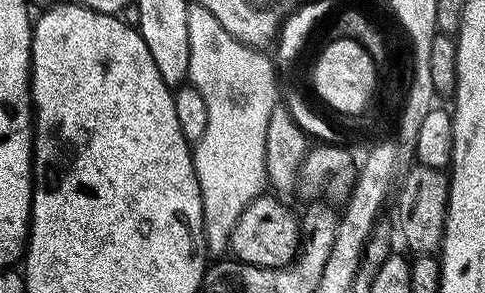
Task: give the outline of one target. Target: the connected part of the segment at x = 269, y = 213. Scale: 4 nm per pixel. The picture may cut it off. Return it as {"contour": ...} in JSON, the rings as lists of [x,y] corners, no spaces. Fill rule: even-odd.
{"contour":[[[274,193],[258,195],[233,225],[230,254],[240,263],[254,267],[288,267],[301,250],[301,219]]]}

